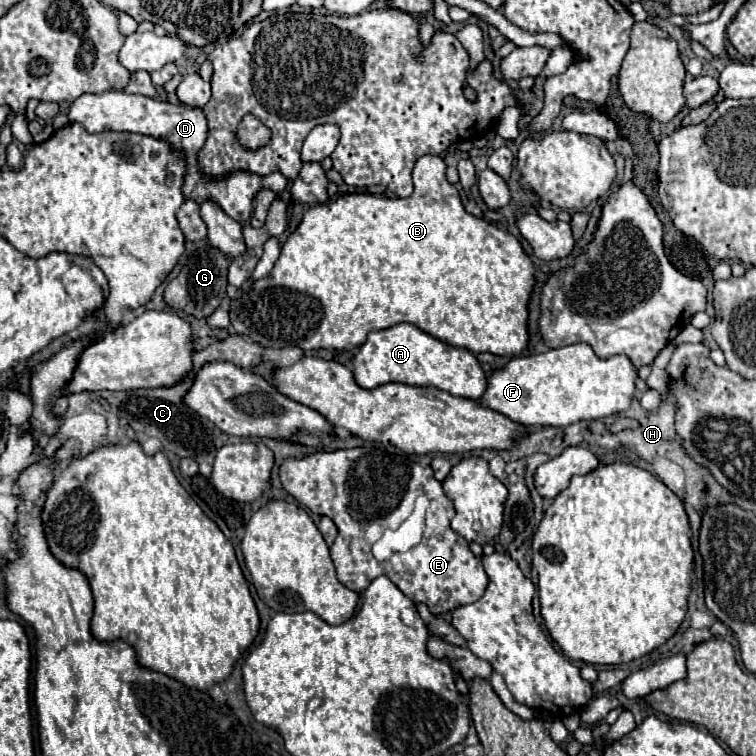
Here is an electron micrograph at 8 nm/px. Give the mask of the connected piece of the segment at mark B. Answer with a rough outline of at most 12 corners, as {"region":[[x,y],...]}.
{"region":[[439,156],[311,206],[231,302],[267,348],[529,346],[535,266]]}

